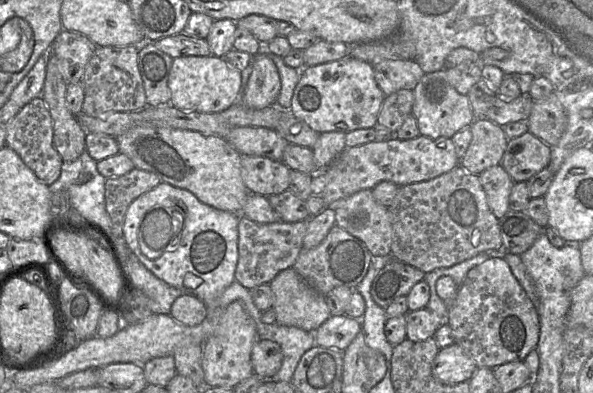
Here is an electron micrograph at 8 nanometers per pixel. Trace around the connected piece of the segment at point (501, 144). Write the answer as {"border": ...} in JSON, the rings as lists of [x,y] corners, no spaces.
{"border":[[[474,120],[470,129],[472,140],[459,166],[469,173],[480,175],[501,164],[509,139],[503,127],[490,120]]]}

